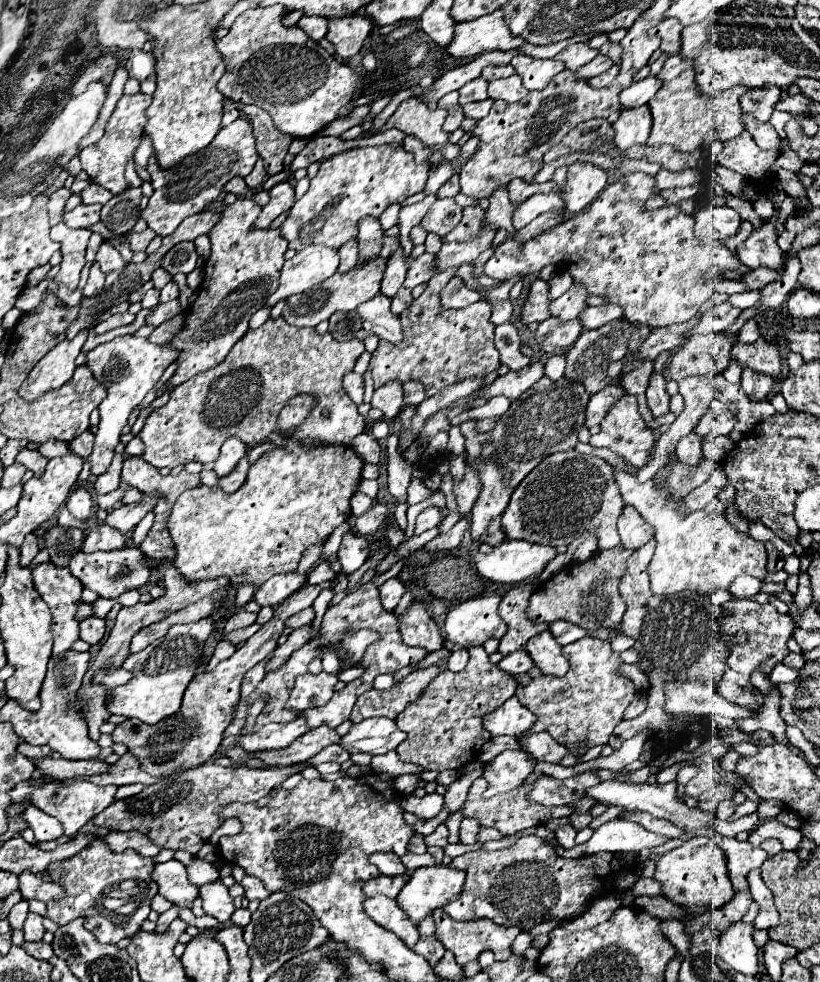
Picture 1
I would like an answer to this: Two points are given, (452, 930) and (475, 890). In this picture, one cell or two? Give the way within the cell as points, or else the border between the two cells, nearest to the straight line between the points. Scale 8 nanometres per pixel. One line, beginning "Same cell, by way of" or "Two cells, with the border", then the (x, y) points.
Two cells, with the border (442, 909), (455, 921), (491, 920), (497, 925), (505, 927), (515, 926), (522, 930)

